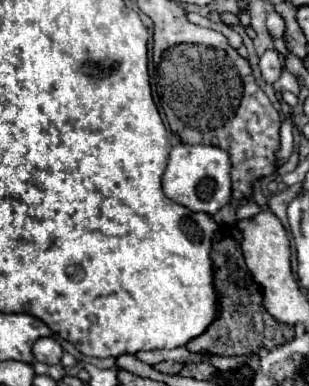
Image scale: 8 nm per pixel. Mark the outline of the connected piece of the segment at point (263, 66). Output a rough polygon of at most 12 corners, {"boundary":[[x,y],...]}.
{"boundary":[[278,51],[260,57],[260,71],[266,83],[276,83],[282,73]]}

